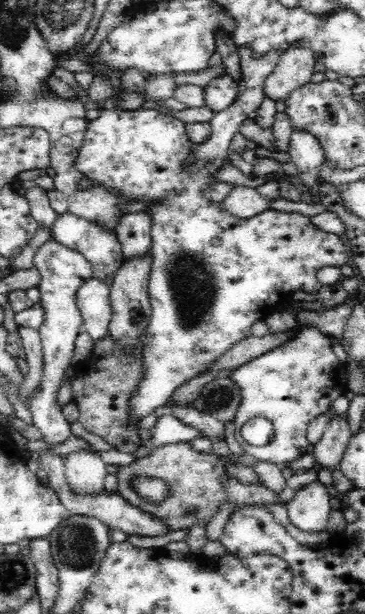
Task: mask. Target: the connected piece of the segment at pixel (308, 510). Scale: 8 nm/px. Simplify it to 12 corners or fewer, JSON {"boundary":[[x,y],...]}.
{"boundary":[[319,480],[285,503],[292,526],[326,532],[331,496]]}

